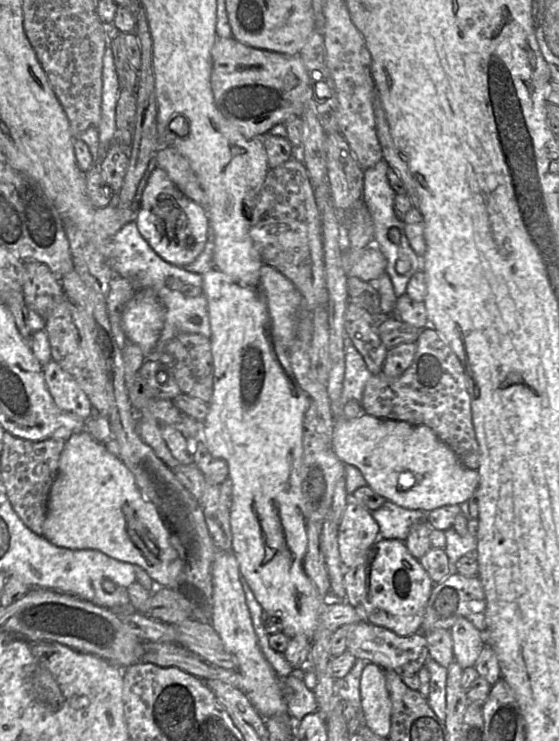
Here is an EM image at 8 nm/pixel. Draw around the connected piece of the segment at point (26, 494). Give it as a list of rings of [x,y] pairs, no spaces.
[[[8,432],[3,436],[1,479],[13,509],[25,525],[39,536],[44,536],[50,490],[58,474],[66,442],[67,440],[63,438],[30,441],[15,437]]]

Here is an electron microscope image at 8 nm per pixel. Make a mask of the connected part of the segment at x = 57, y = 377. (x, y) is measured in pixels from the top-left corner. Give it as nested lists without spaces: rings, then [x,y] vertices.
[[[53,359],[44,367],[44,375],[46,386],[58,408],[85,421],[94,416],[92,404],[86,393],[74,377]]]

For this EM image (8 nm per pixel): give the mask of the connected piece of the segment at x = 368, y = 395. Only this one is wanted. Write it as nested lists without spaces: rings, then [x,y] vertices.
[[[429,324],[420,331],[420,334],[415,342],[416,344],[416,352],[413,358],[411,365],[397,378],[387,377],[382,372],[371,375],[370,379],[365,385],[362,400],[360,402],[360,406],[362,410],[370,416],[379,418],[379,419],[389,419],[389,420],[398,420],[404,421],[412,425],[426,425],[428,426],[437,437],[446,443],[458,456],[461,463],[472,470],[477,470],[479,467],[479,446],[476,439],[475,431],[472,424],[472,412],[471,412],[471,403],[470,396],[467,391],[466,379],[464,376],[464,372],[461,366],[461,363],[449,344],[441,337],[441,335]]]

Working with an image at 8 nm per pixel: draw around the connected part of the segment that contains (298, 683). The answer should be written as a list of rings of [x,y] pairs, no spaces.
[[[302,671],[293,673],[284,679],[288,713],[297,721],[307,714],[318,711],[318,704],[313,691],[308,689],[302,679]]]

